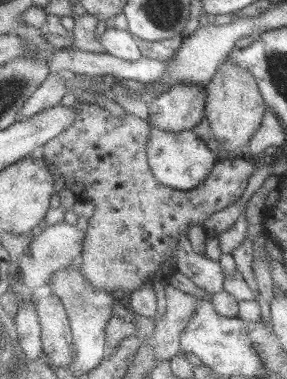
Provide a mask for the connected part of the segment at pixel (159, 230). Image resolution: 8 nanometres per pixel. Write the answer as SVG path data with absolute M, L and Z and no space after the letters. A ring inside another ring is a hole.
M76 103L79 106L77 122L48 142L41 151L47 162L62 172L66 180L65 187L77 196L78 201L92 200L96 206L93 215L88 218L87 237L81 257L80 268L84 278L90 280L96 290L112 293L119 290L131 294L154 277L168 254L177 260L179 238L187 236L190 224L203 226L202 223L210 214L240 198L256 167L248 156L224 157L198 187L189 191L169 187L162 184L151 169L147 153L151 136L148 119L143 120L132 114L114 117L95 103Z

